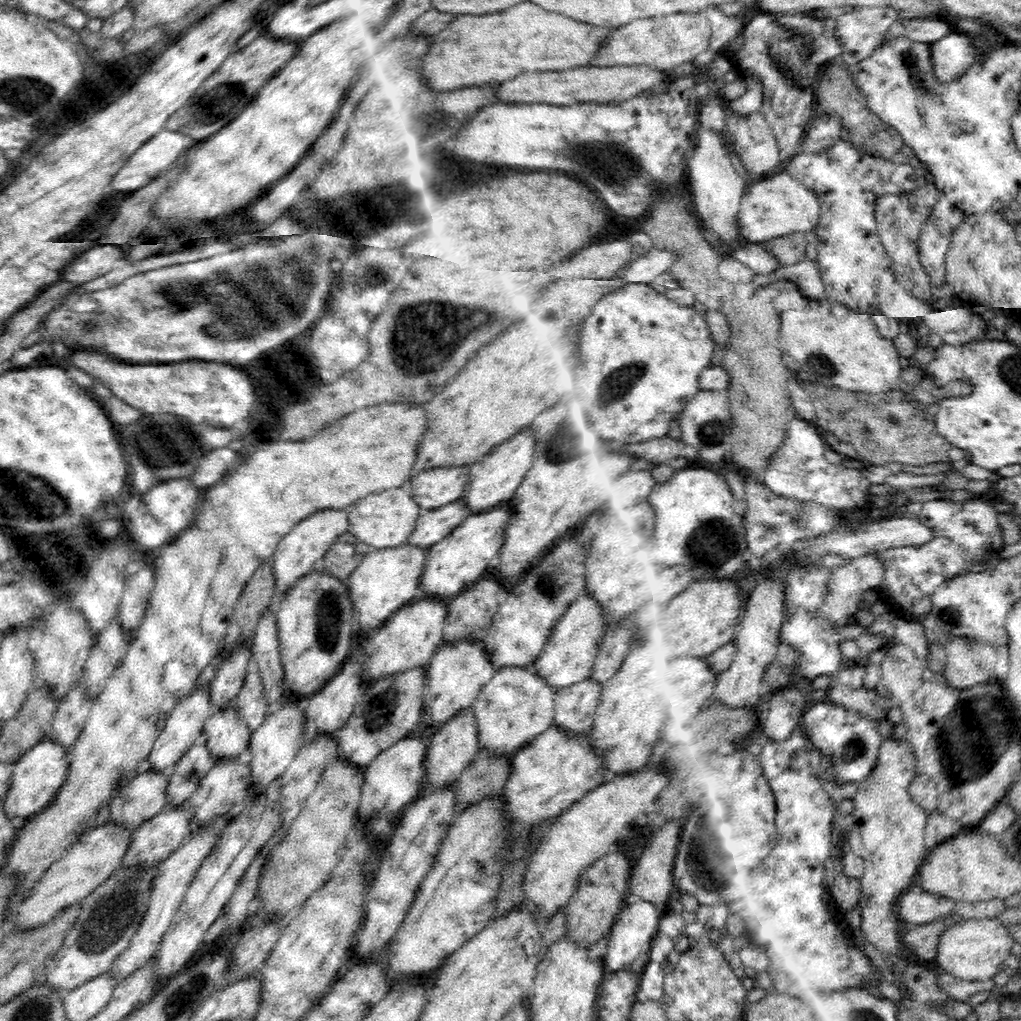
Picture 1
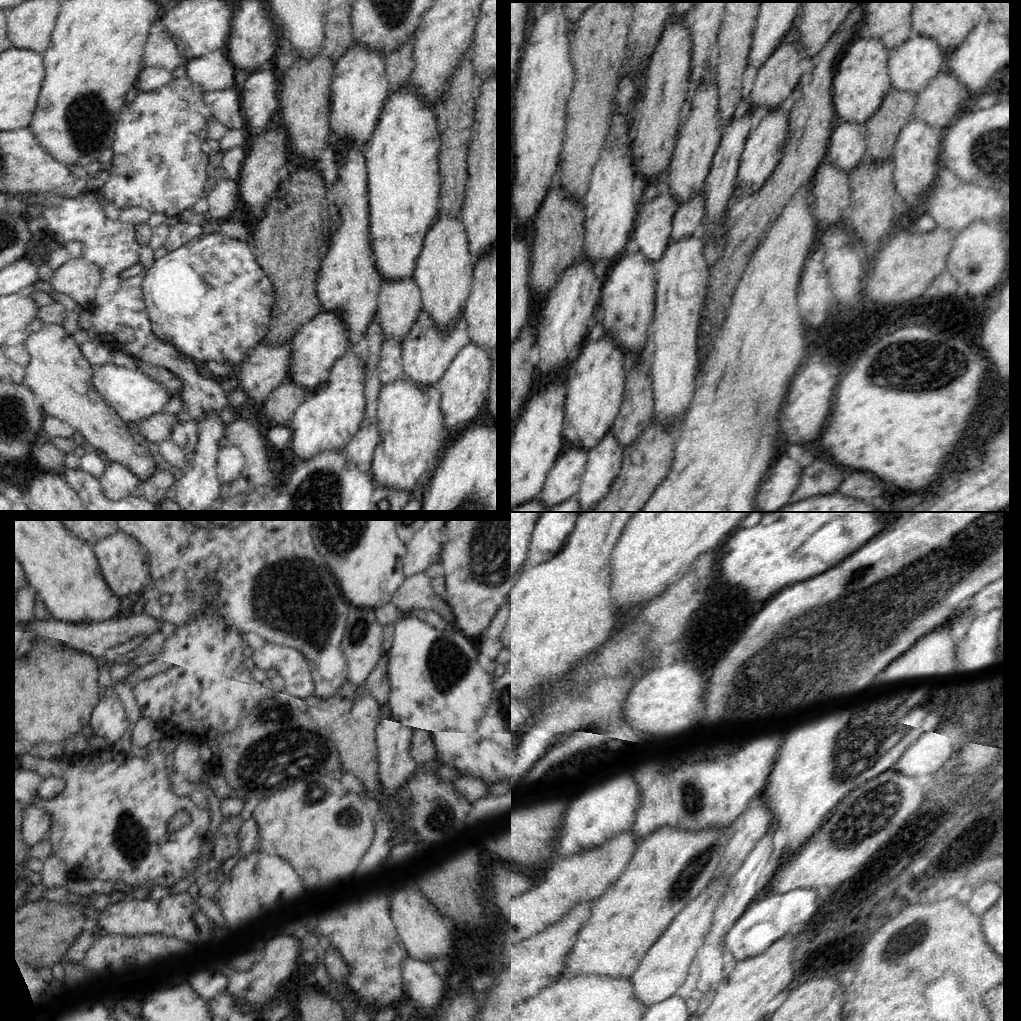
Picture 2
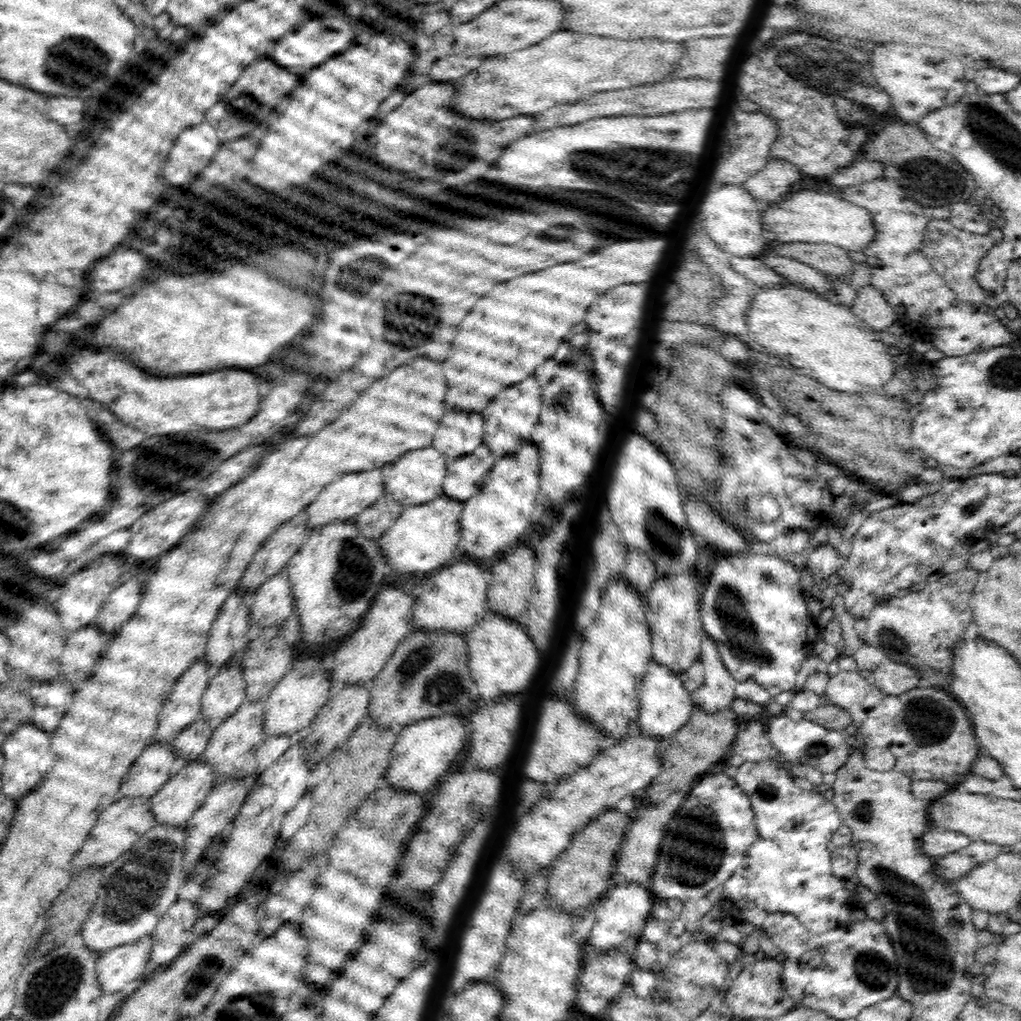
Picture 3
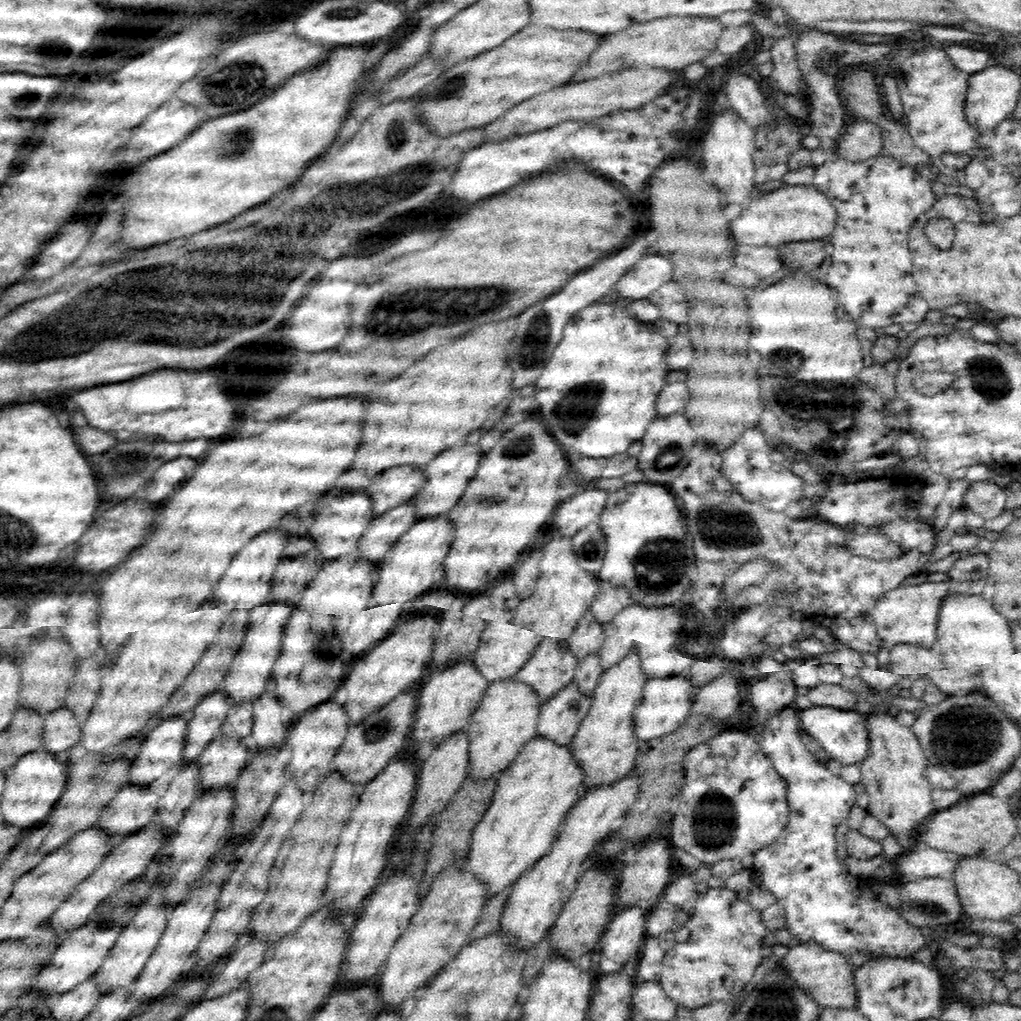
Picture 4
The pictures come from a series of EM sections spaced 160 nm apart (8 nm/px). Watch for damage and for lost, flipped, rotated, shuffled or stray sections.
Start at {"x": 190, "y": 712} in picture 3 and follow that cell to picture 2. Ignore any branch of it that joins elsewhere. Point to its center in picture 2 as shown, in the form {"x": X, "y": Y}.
{"x": 763, "y": 148}

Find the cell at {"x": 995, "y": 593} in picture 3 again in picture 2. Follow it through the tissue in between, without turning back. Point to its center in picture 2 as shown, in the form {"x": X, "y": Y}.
{"x": 46, "y": 693}

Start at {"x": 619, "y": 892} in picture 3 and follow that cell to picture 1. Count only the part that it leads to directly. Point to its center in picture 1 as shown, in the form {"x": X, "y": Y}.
{"x": 639, "y": 921}

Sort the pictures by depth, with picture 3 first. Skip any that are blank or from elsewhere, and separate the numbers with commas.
3, 1, 4, 2

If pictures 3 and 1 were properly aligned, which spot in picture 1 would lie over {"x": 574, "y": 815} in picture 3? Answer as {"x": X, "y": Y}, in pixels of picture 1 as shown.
{"x": 606, "y": 816}

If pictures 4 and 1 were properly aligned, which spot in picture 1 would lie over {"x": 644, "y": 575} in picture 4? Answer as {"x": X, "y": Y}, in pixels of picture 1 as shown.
{"x": 686, "y": 574}

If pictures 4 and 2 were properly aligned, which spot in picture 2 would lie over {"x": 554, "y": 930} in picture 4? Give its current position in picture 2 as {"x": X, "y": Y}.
{"x": 324, "y": 109}

